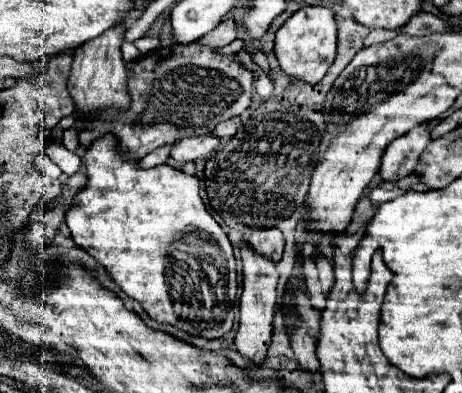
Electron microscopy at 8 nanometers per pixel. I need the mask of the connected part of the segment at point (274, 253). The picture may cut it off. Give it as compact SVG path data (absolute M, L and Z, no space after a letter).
M278 227L270 229L254 229L252 235L248 237L248 243L260 251L262 255L268 255L272 261L280 261L282 251L284 251L284 237Z

